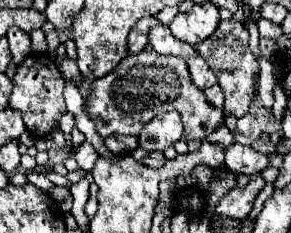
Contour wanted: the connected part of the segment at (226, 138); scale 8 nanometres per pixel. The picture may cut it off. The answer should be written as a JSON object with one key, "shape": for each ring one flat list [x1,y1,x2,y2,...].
{"shape":[[220,126,220,130,216,134,208,134,206,140,216,142,216,144,222,144,224,148,228,148,230,144,234,144,234,136,232,136,232,132,228,132,226,126]]}

